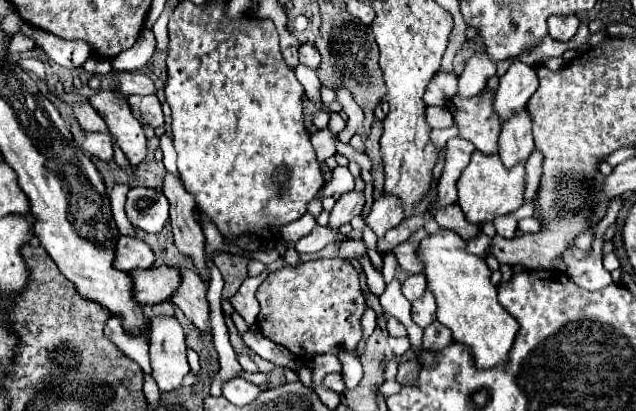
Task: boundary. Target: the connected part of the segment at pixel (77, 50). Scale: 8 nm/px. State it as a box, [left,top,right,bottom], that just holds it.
[21,25,93,67]

